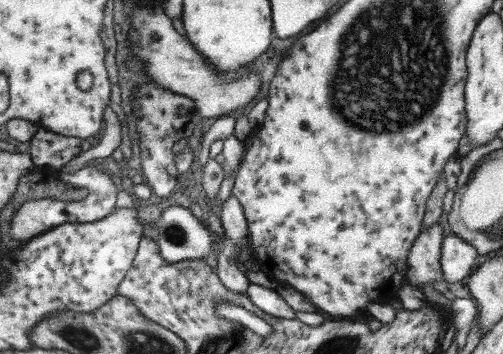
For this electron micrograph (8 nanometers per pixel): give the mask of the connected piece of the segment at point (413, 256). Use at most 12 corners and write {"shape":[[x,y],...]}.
{"shape":[[442,224],[423,226],[409,254],[408,282],[444,281]]}

